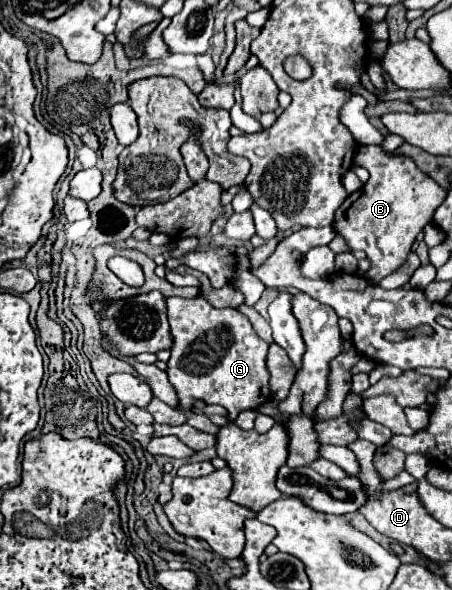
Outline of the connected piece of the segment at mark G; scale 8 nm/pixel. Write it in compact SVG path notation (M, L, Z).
M195 295L191 299L167 297L167 317L173 335L173 349L171 359L167 363L167 375L179 395L181 405L189 405L193 399L203 399L207 405L217 403L227 409L227 419L233 421L241 411L245 409L257 411L263 403L271 401L269 371L265 363L269 345L257 337L249 319L241 311L231 307L217 309L203 295Z

